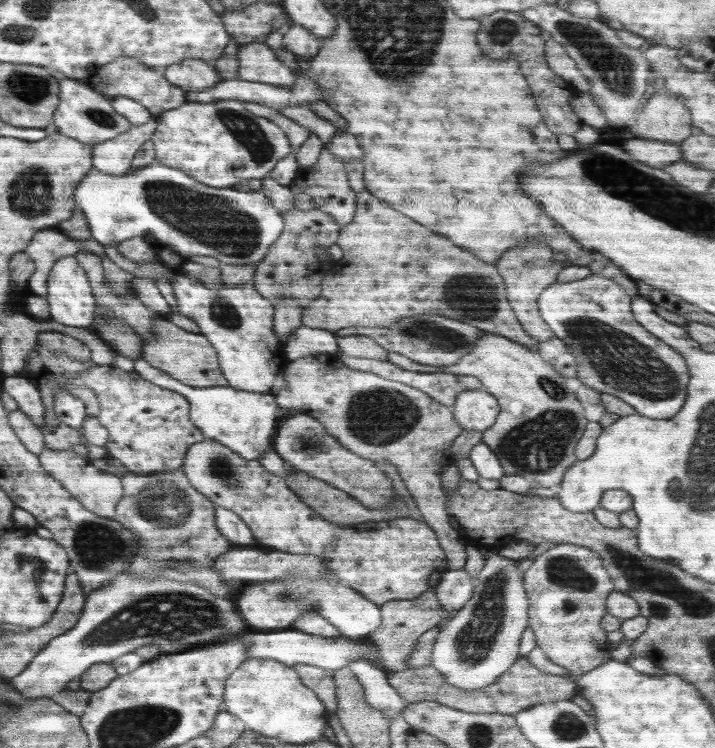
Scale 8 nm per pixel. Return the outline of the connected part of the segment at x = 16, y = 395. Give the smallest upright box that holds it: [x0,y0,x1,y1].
[1,376,44,429]

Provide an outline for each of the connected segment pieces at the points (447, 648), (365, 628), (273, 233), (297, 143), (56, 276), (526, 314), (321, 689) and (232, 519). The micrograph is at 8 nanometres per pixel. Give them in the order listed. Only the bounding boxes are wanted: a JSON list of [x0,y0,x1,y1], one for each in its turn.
[[430,556,528,690],[235,573,381,639],[74,160,283,267],[244,102,310,154],[44,256,95,328],[494,244,563,342],[293,664,338,720],[215,506,257,548]]

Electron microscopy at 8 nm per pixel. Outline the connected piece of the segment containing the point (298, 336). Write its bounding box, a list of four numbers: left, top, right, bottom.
[284,325,337,361]

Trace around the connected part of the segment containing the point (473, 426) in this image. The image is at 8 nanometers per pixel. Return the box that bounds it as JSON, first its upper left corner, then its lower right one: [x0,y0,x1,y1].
[451,388,501,433]

